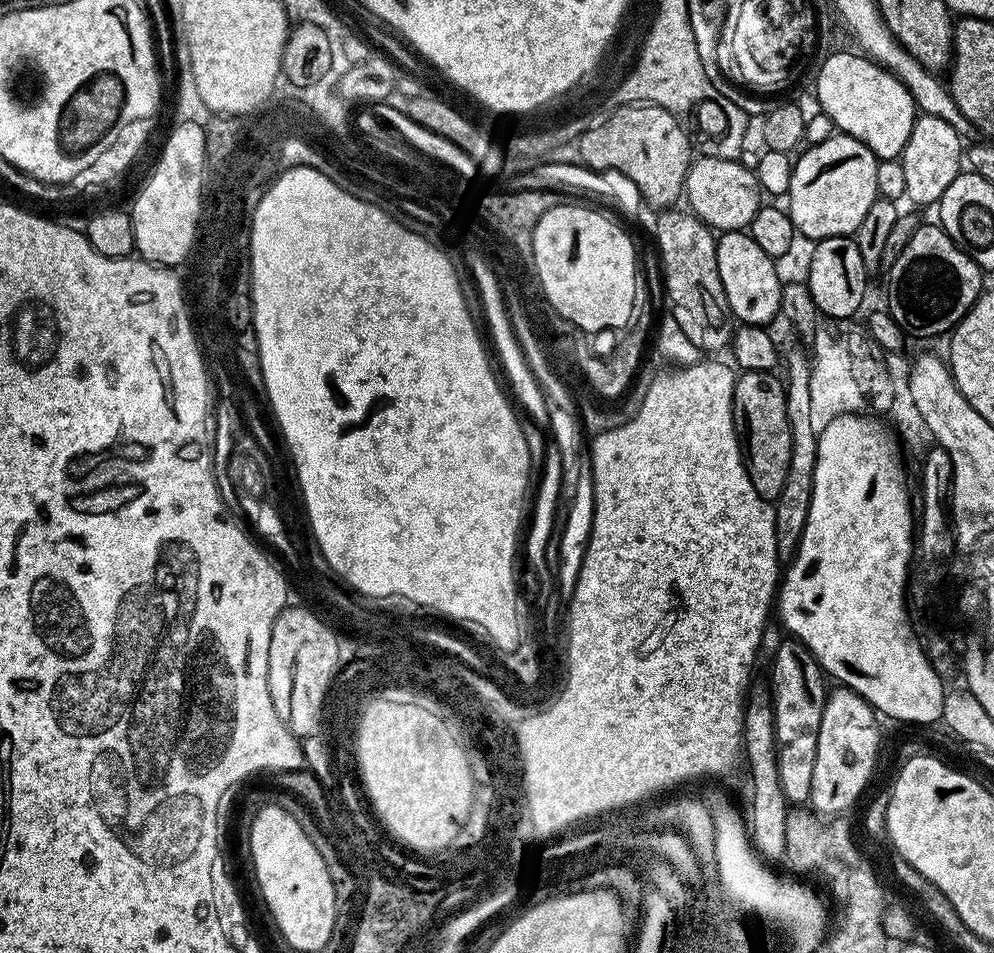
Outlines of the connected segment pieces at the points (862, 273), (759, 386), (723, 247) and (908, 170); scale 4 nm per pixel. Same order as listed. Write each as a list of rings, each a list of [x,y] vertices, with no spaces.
[[[831,236],[825,240],[815,241],[812,261],[808,264],[806,283],[816,310],[825,317],[833,316],[836,320],[844,320],[847,316],[860,312],[863,291],[870,285],[870,270],[862,262],[862,254],[858,250],[852,236]]]
[[[741,371],[736,377],[734,398],[732,399],[732,417],[736,427],[736,436],[740,439],[740,453],[744,456],[744,469],[750,478],[750,486],[758,490],[763,500],[775,502],[778,494],[782,494],[782,486],[786,483],[786,470],[790,470],[790,454],[792,453],[792,435],[790,422],[786,414],[785,381],[772,372]]]
[[[747,231],[725,232],[716,241],[718,274],[726,290],[726,302],[733,317],[740,324],[771,325],[771,320],[781,315],[780,288],[782,277],[776,273],[777,261],[754,242]]]
[[[920,114],[917,115],[914,126],[910,130],[910,138],[898,159],[902,170],[906,173],[905,197],[909,201],[912,199],[916,204],[935,205],[942,198],[942,194],[946,194],[946,186],[950,186],[950,182],[954,182],[954,178],[962,171],[962,141],[958,134],[954,134],[949,124],[942,122],[942,118]]]

